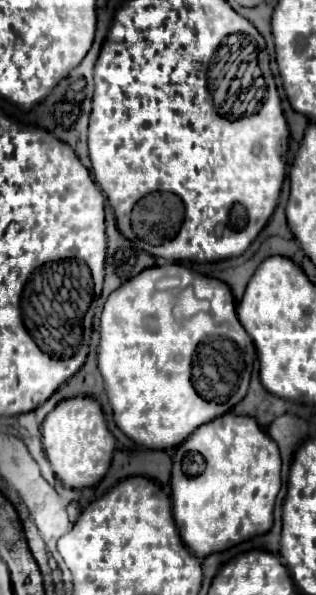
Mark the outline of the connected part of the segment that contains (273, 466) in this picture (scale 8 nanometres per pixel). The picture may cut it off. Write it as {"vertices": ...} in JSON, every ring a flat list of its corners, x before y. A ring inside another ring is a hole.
{"vertices":[[227,412,199,426,177,450,171,472,173,516,185,546,197,558,223,552,271,530,273,506,281,488,279,448,273,438,259,428,255,418],[189,450,205,458,205,470,199,476,185,476,181,468,183,454]]}

